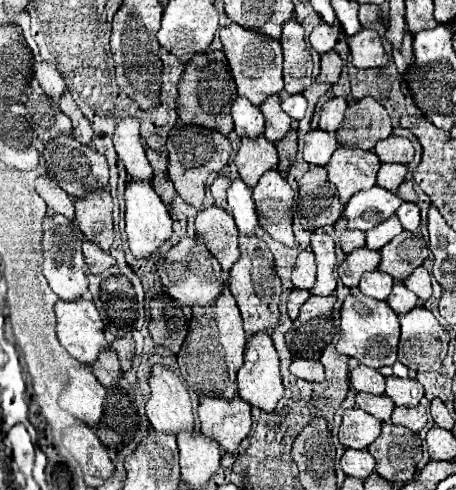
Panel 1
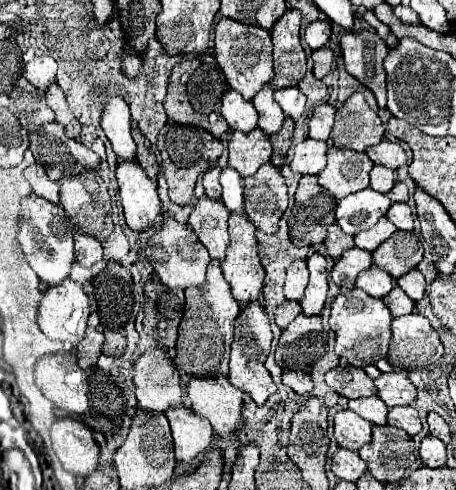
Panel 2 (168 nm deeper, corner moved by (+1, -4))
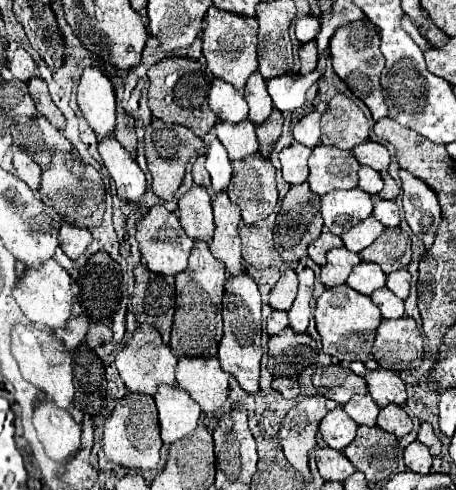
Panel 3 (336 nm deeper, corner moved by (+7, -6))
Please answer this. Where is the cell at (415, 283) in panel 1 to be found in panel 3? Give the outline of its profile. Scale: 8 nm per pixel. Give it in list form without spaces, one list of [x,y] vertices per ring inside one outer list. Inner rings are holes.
[[[395,270],[387,276],[387,288],[401,300],[407,300],[409,296],[409,282],[411,282],[411,276],[407,270]]]

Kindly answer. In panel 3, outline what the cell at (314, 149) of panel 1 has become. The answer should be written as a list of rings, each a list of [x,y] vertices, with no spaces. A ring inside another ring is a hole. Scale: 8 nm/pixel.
[[[293,142],[291,146],[287,146],[279,152],[281,174],[283,174],[285,182],[289,182],[291,186],[297,186],[297,184],[303,184],[307,180],[309,154],[311,154],[311,148],[301,146],[299,142]]]

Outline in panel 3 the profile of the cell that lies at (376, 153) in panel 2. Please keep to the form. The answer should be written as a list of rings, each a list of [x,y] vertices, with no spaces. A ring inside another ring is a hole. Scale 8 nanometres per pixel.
[[[365,140],[353,148],[353,154],[359,160],[359,164],[371,166],[377,172],[383,172],[389,166],[389,150],[379,142]]]

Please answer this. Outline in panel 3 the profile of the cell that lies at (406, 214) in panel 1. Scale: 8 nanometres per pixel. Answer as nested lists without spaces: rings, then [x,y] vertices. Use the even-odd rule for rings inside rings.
[[[377,198],[375,204],[373,204],[373,216],[387,228],[399,226],[399,208],[393,200]]]

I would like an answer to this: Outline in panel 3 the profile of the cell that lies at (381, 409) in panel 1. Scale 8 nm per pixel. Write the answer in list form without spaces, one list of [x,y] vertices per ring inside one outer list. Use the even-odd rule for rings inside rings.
[[[369,394],[365,396],[353,396],[343,410],[347,412],[347,416],[357,422],[357,424],[365,424],[365,426],[375,426],[375,418],[379,414],[379,406],[373,402],[373,398]]]

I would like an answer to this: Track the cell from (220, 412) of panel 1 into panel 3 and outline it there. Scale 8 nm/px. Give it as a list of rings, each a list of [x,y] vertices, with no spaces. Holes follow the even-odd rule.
[[[181,356],[175,378],[207,416],[217,416],[229,398],[229,374],[221,370],[217,356]]]

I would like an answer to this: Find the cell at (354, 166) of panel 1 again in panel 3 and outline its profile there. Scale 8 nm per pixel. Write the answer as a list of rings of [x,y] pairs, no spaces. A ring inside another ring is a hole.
[[[317,144],[309,156],[307,182],[311,184],[311,190],[319,196],[339,188],[349,190],[357,186],[357,170],[359,162],[355,160],[353,152]]]

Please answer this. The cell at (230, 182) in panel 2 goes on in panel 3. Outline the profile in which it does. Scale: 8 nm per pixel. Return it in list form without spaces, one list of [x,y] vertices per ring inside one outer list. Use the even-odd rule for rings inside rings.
[[[211,138],[207,144],[207,154],[205,154],[205,166],[207,172],[211,174],[213,180],[213,190],[221,192],[227,190],[229,180],[231,180],[231,160],[227,158],[225,148],[217,138]]]

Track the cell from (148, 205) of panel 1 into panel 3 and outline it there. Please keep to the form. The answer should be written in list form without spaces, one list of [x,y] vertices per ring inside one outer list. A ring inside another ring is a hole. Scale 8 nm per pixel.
[[[101,138],[97,150],[103,158],[105,168],[115,180],[119,198],[139,202],[139,198],[145,192],[145,174],[137,166],[135,158],[115,138]]]

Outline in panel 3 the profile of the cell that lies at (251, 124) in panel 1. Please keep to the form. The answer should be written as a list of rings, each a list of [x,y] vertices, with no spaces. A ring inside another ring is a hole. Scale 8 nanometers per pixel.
[[[215,78],[211,84],[209,106],[217,118],[225,122],[241,122],[247,118],[247,102],[243,94],[221,78]]]

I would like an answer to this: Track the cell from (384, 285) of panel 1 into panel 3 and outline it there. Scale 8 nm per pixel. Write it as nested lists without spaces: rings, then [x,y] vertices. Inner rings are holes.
[[[361,260],[357,266],[353,266],[353,272],[347,278],[347,284],[361,292],[361,294],[373,294],[377,288],[385,286],[385,272],[373,264],[373,262],[365,262]]]

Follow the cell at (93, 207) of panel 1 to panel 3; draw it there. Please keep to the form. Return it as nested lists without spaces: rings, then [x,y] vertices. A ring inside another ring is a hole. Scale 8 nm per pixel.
[[[53,152],[51,162],[47,168],[43,168],[41,174],[41,186],[39,186],[41,200],[51,206],[65,222],[73,226],[85,226],[95,228],[103,220],[105,212],[105,186],[101,180],[101,174],[85,164],[75,152]]]

